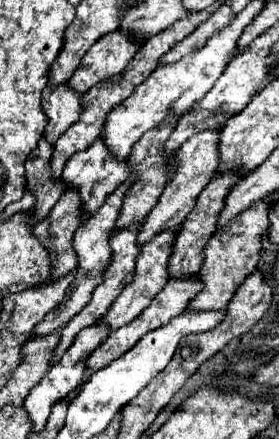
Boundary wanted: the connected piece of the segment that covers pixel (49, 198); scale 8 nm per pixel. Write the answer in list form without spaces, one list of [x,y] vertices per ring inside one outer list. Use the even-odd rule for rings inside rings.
[[[41,138],[35,152],[31,152],[25,160],[25,178],[27,178],[25,190],[35,196],[35,206],[29,212],[29,218],[33,222],[41,222],[65,190],[63,184],[59,184],[59,180],[51,180],[51,174],[47,172],[51,148],[53,144]]]

